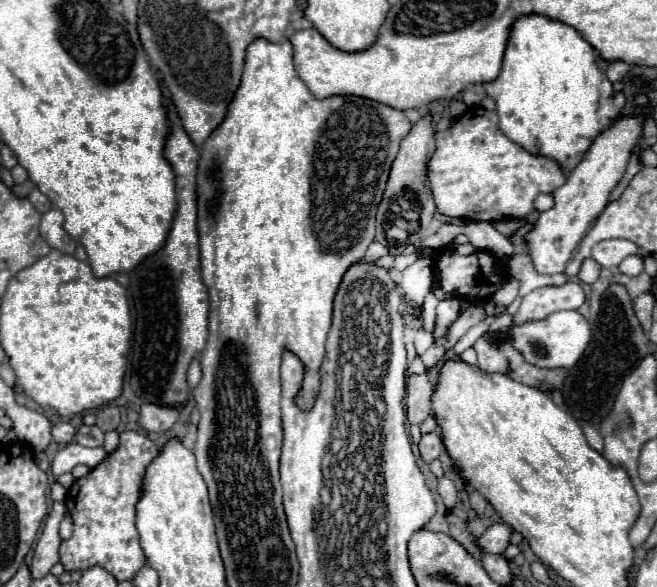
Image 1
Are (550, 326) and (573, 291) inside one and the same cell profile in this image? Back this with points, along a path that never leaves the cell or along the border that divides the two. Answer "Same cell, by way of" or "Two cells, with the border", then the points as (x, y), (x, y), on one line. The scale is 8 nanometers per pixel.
Two cells, with the border (511, 323), (523, 324), (527, 321), (545, 319), (545, 317), (548, 317), (551, 313), (560, 310), (581, 310)

